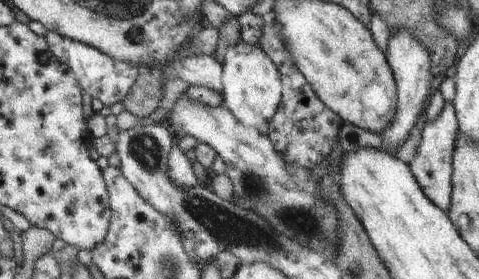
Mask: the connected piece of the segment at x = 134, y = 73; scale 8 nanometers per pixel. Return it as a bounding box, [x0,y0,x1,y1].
[43,31,140,107]

